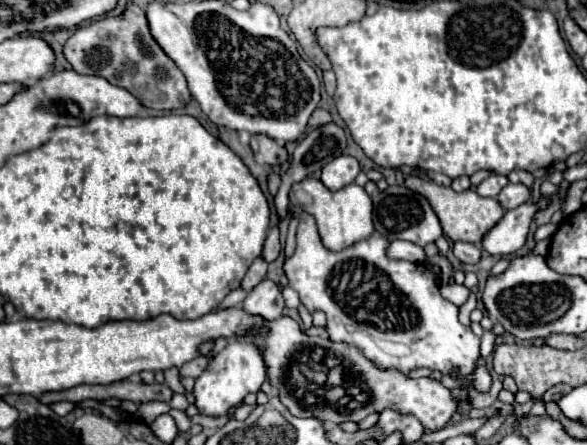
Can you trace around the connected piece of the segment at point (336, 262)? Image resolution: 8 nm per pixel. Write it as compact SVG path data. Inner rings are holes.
M299 211L299 227L295 237L295 253L285 259L283 271L289 279L289 285L299 293L301 303L309 309L309 313L321 309L327 315L327 333L333 341L353 343L367 359L375 361L379 367L395 367L403 373L419 367L449 373L453 367L459 367L459 377L465 377L473 371L475 361L479 359L479 337L473 335L467 325L459 323L457 305L439 295L439 285L433 273L425 273L425 265L389 259L385 255L389 241L381 233L373 233L373 239L353 243L347 247L347 253L333 253L323 247L315 219L305 211Z

